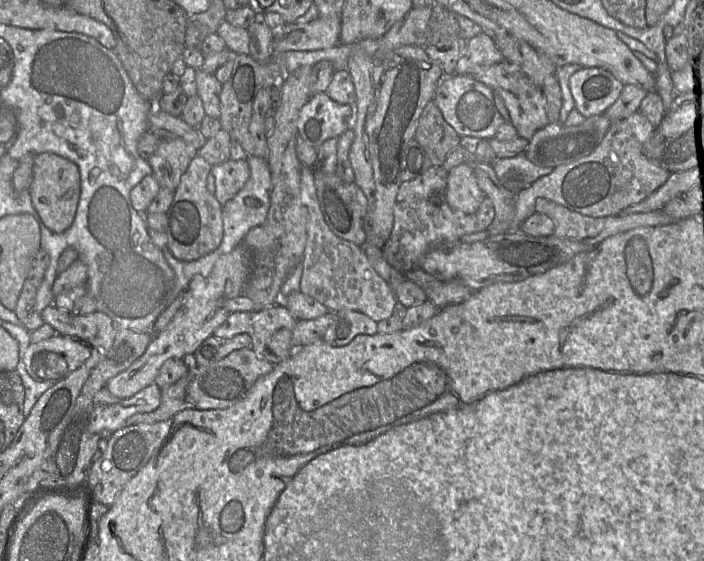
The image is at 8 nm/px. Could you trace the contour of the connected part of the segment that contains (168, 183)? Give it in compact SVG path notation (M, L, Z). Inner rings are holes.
M161 139L158 148L148 159L153 169L153 175L159 186L175 191L180 183L182 175L186 172L191 161L197 154L198 150L182 139Z

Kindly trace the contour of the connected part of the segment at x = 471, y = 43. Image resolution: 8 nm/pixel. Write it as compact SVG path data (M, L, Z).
M481 32L468 40L467 51L459 59L455 73L469 75L475 66L490 66L504 60L494 40L485 32Z

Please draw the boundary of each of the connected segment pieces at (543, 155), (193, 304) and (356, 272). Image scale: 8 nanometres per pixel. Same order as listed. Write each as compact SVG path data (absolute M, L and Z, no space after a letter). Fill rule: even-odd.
M604 114L586 118L578 126L565 126L560 121L548 123L528 141L523 153L531 162L539 166L555 168L568 164L589 155L601 143L611 125Z
M240 244L231 252L221 255L215 262L212 270L208 275L195 275L189 282L183 303L169 322L164 330L152 336L145 352L135 360L126 370L120 372L111 378L106 388L118 398L130 398L137 392L155 382L160 368L168 359L183 359L187 354L193 354L198 346L213 332L224 323L230 312L225 308L224 304L227 300L235 298L243 293L246 282L251 271L251 257L248 249Z
M302 165L300 173L301 202L307 210L307 241L302 259L300 291L322 303L329 312L344 309L367 315L375 322L389 318L397 304L396 297L387 282L374 270L360 246L335 235L326 224L319 206L313 167Z

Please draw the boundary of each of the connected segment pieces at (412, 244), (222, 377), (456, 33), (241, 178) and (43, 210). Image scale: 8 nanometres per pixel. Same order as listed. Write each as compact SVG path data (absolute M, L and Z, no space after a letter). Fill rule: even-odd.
M432 165L416 178L403 181L399 187L393 229L382 251L386 261L403 274L419 267L430 250L448 248L464 235L486 230L494 219L494 205L487 196L474 213L466 214L451 208L446 198L448 173L442 165Z
M250 348L232 351L221 360L207 366L197 366L174 384L161 389L161 403L152 412L137 413L126 420L126 426L136 424L153 424L172 419L184 409L211 410L225 409L242 401L250 392L254 383L269 374L274 364L260 358Z
M433 4L426 44L447 50L458 38L460 38L460 27L457 14L443 5Z
M231 160L212 166L211 173L215 179L214 195L223 206L233 199L250 177L247 160Z
M51 152L35 155L33 179L29 193L34 208L48 229L54 233L62 233L72 225L79 203L80 191L80 171L74 162Z

